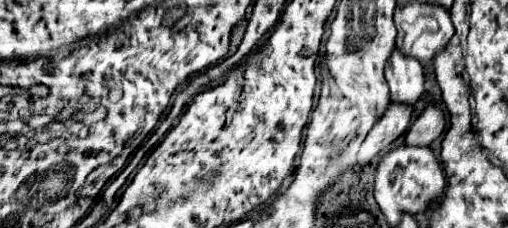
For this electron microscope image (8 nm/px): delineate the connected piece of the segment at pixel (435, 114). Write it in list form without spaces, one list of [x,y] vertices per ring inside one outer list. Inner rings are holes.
[[[429,105],[421,111],[421,115],[413,121],[409,131],[405,133],[407,145],[431,145],[445,129],[443,111],[435,105]]]

